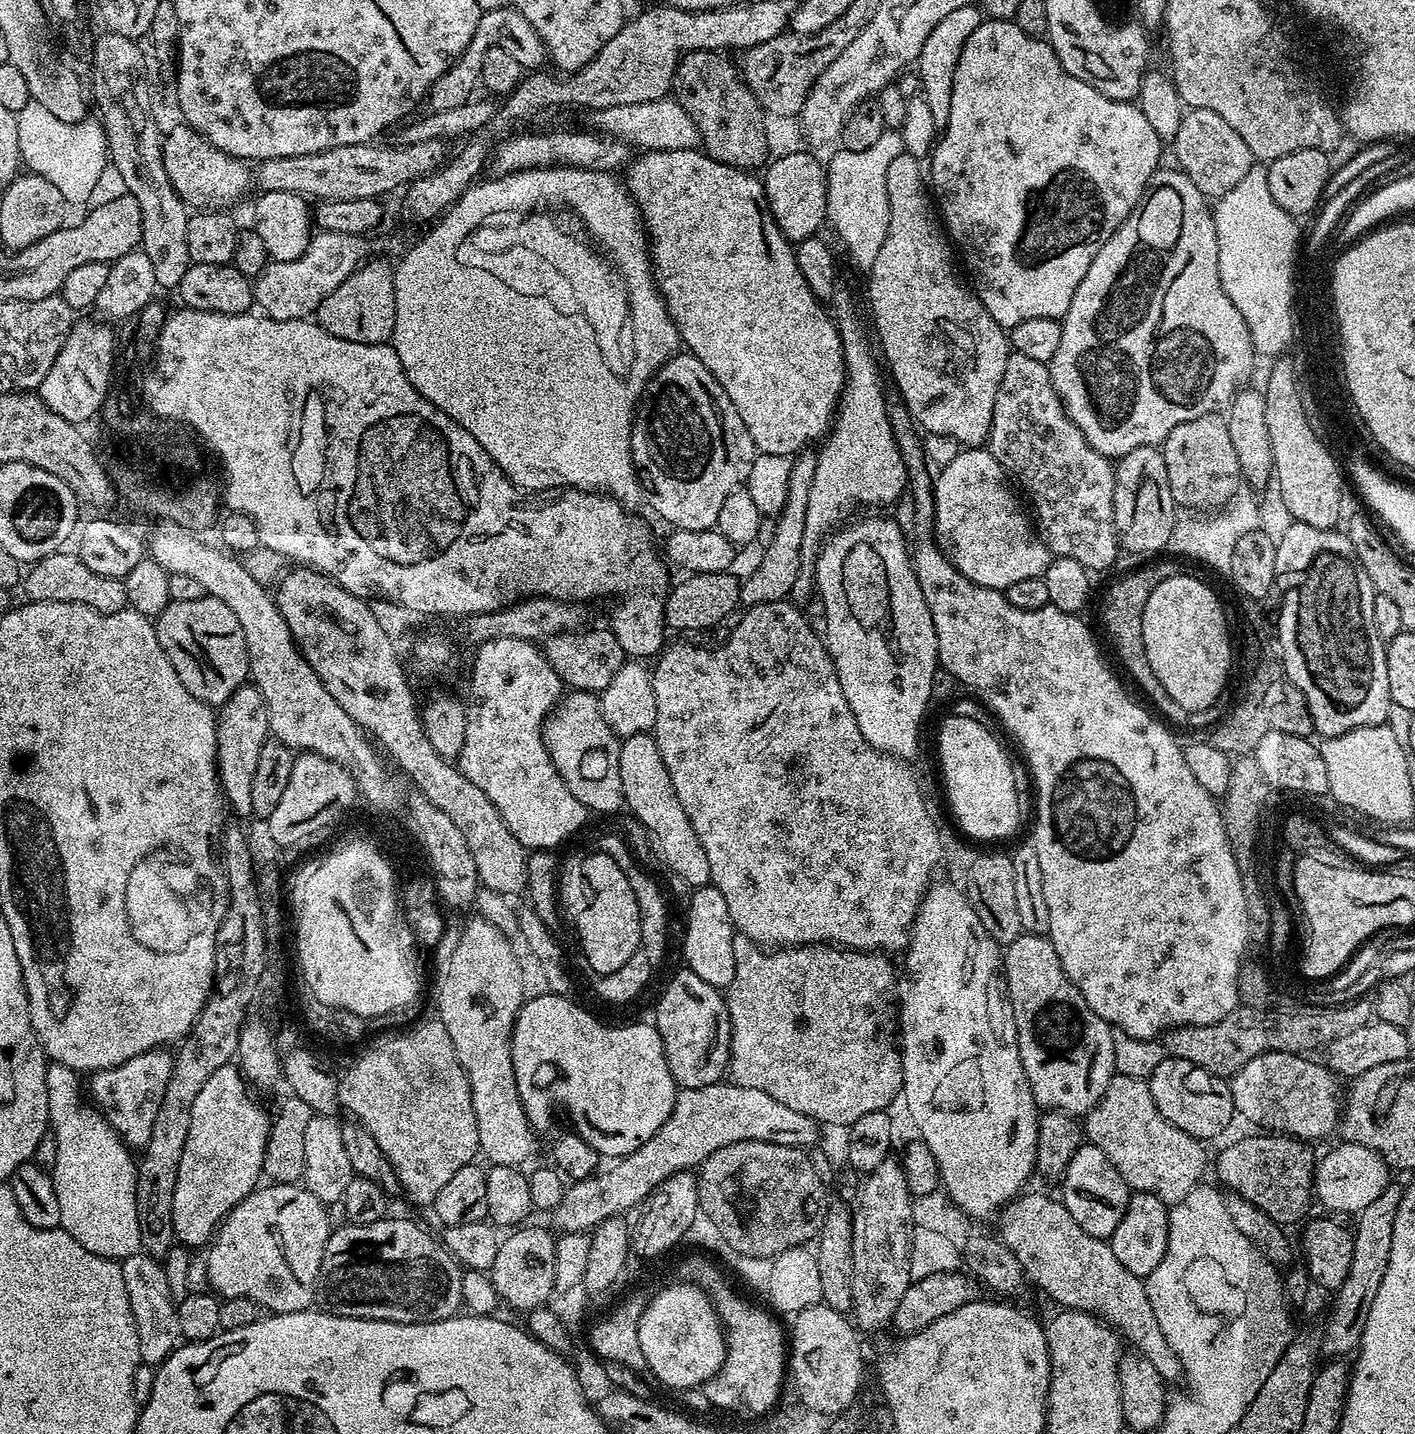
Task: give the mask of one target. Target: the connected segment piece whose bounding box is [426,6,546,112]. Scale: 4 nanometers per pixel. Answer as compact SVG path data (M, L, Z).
M501 6L489 12L481 12L480 21L474 30L474 38L470 38L464 53L444 71L442 78L438 78L438 82L428 91L427 107L436 112L462 107L469 103L468 88L477 87L480 84L482 58L486 56L486 50L495 47L506 50L506 54L512 55L524 70L539 69L543 65L540 63L545 63L546 60L546 49L538 30L534 30L530 22L522 18L517 8Z

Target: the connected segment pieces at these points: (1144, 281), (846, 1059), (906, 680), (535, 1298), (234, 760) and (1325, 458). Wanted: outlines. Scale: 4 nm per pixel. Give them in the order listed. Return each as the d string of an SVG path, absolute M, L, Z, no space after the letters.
M1172 166L1169 172L1163 172L1164 171L1161 171L1159 175L1153 179L1150 185L1151 191L1140 201L1138 207L1126 217L1122 222L1122 226L1118 226L1118 230L1114 230L1114 234L1110 234L1106 246L1102 246L1102 250L1098 250L1094 262L1090 262L1090 270L1086 270L1086 278L1082 278L1082 282L1078 282L1078 290L1074 290L1074 298L1070 302L1070 310L1062 317L1062 342L1058 346L1058 354L1054 354L1054 358L1050 361L1054 390L1060 396L1061 402L1064 403L1064 410L1068 413L1068 417L1075 422L1078 426L1078 430L1082 430L1086 442L1090 442L1090 446L1094 446L1094 450L1098 450L1098 454L1109 458L1125 456L1130 450L1138 450L1138 446L1163 445L1164 439L1170 434L1170 430L1174 430L1174 426L1182 426L1182 422L1190 422L1194 418L1204 416L1208 412L1219 413L1221 410L1227 409L1232 399L1236 397L1236 393L1241 391L1242 386L1249 383L1248 375L1252 372L1252 356L1254 357L1252 335L1246 326L1246 322L1242 318L1242 314L1238 310L1238 306L1234 306L1234 302L1230 302L1230 298L1226 294L1226 290L1220 281L1220 267L1218 266L1218 230L1216 229L1216 217L1213 209L1210 207L1209 197L1204 196L1202 190L1196 183L1179 167Z
M739 934L733 935L734 942L734 982L726 989L728 1017L732 1023L732 1059L728 1061L727 1075L731 1083L743 1088L762 1090L762 1094L770 1094L782 1106L790 1106L790 1110L798 1110L798 1114L806 1114L817 1125L844 1124L850 1126L862 1114L883 1112L892 1099L901 1095L904 1086L904 1063L898 1039L898 984L896 988L896 972L887 955L879 951L858 952L845 950L839 946L827 944L806 944L779 950L765 950L753 940Z
M876 516L872 520L872 528L876 533L872 536L872 549L868 552L864 564L860 561L860 548L852 541L852 532L847 526L841 527L823 545L820 557L817 558L817 569L824 570L828 568L830 575L836 579L836 589L832 589L828 585L828 580L822 574L817 575L814 580L814 587L820 591L820 598L825 604L824 608L824 624L828 627L828 636L826 632L826 647L828 653L832 656L832 660L836 663L836 673L840 679L840 690L842 694L846 694L846 700L850 702L850 710L854 714L854 718L858 722L858 730L864 728L864 736L868 736L868 740L872 740L872 744L880 744L880 748L888 748L892 752L912 752L912 748L916 748L916 728L925 726L926 718L924 715L928 712L928 704L933 703L932 699L932 683L934 682L934 674L938 670L938 638L934 634L934 618L930 618L930 606L926 606L926 598L922 594L922 586L918 586L918 578L916 577L916 569L914 567L913 557L910 555L910 548L904 545L905 529L901 528L895 519L883 520L882 517Z
M529 1226L519 1227L501 1239L497 1257L494 1258L494 1266L488 1271L489 1280L492 1281L501 1301L506 1306L508 1304L522 1312L535 1311L543 1307L556 1288L554 1282L555 1237L549 1229L546 1231Z
M246 682L225 704L219 705L216 721L216 774L220 790L227 807L229 804L240 816L252 816L250 786L254 786L262 746L269 739L266 702L255 683Z
M1277 359L1267 376L1272 380L1272 392L1263 389L1266 430L1270 430L1274 484L1280 487L1280 500L1295 523L1336 528L1339 525L1340 511L1346 508L1346 502L1340 499L1340 472L1336 472L1332 456L1328 456L1328 452L1320 448L1316 436L1312 436L1308 420L1304 420L1300 396L1296 396L1292 368Z

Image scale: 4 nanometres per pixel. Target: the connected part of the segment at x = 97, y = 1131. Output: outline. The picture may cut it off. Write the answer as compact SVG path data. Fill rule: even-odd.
M48 1064L46 1086L48 1087L48 1118L51 1135L58 1142L58 1158L50 1169L54 1190L58 1194L60 1227L74 1242L82 1242L86 1250L99 1256L121 1262L141 1251L140 1223L136 1209L136 1170L137 1161L132 1156L127 1144L118 1133L108 1125L108 1121L99 1111L91 1107L83 1108L76 1097L76 1080L72 1069L62 1066L54 1068Z

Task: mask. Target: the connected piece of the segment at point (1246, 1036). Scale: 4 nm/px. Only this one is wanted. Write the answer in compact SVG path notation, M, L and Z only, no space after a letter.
M1241 1006L1213 1024L1171 1029L1163 1033L1163 1040L1168 1056L1194 1062L1194 1066L1202 1066L1215 1076L1231 1078L1250 1058L1272 1052L1272 1010Z

